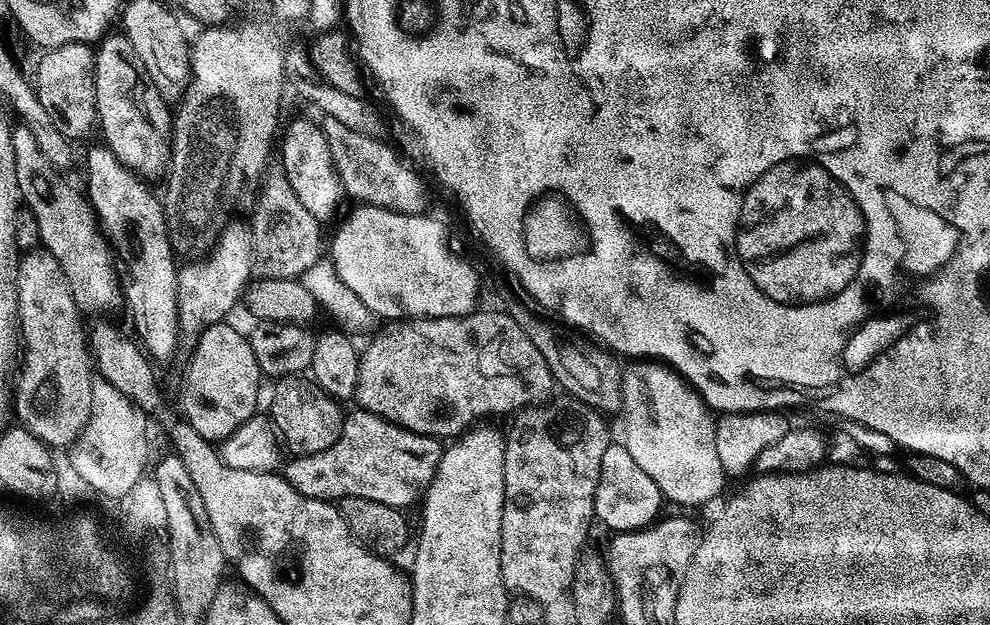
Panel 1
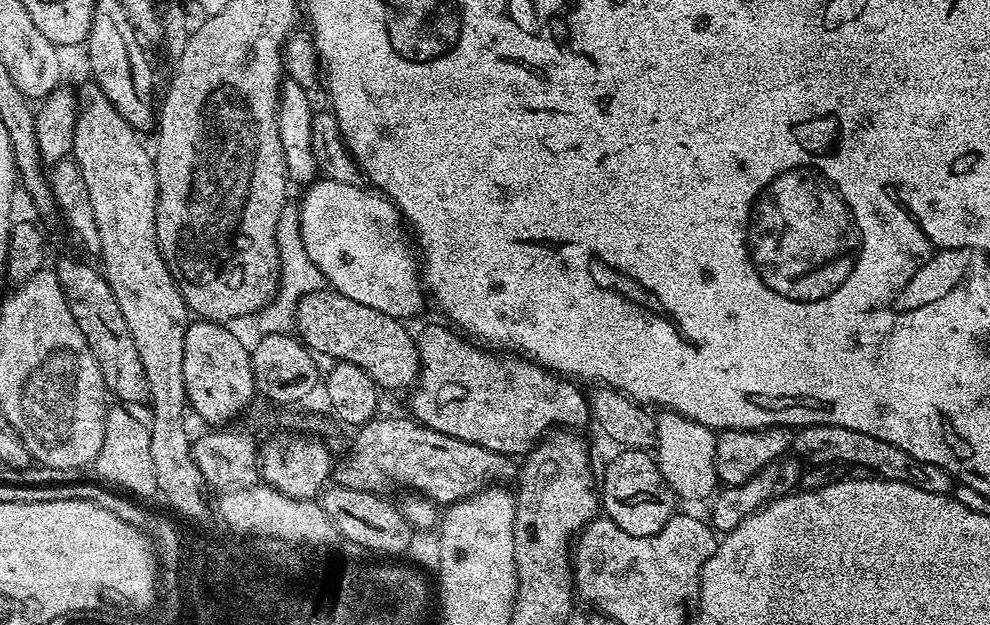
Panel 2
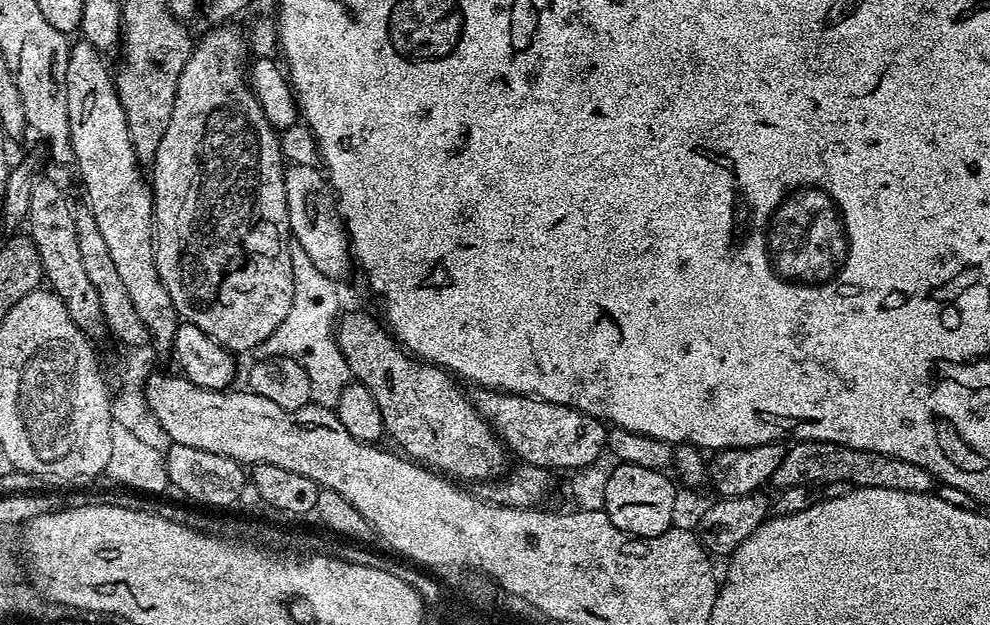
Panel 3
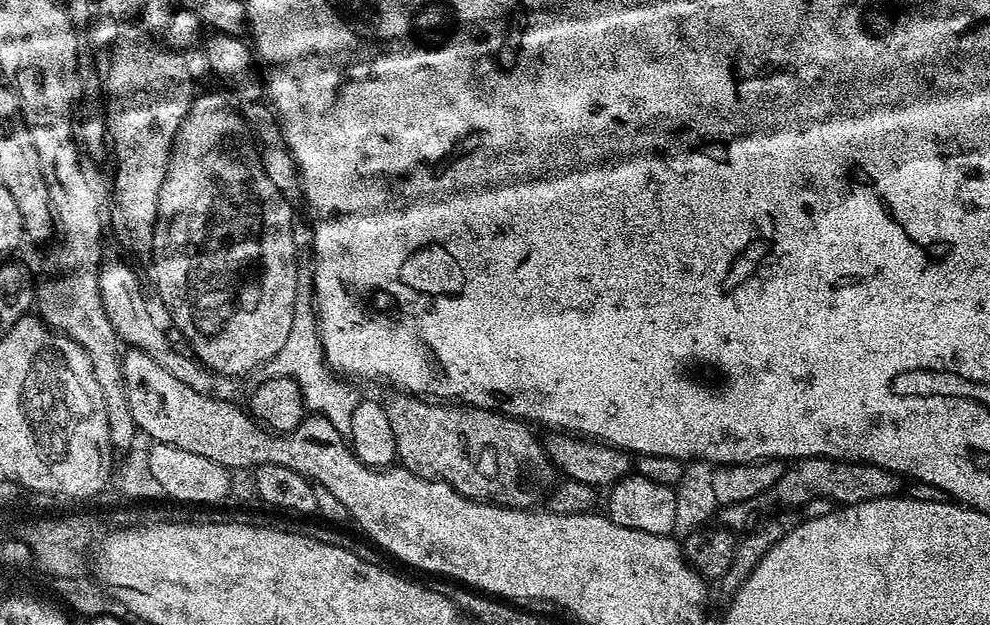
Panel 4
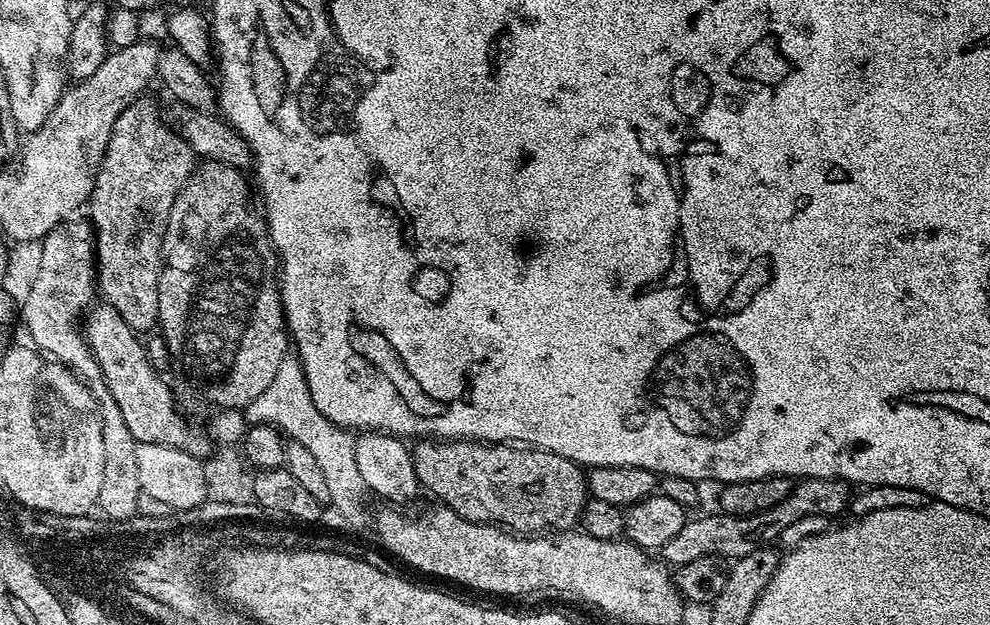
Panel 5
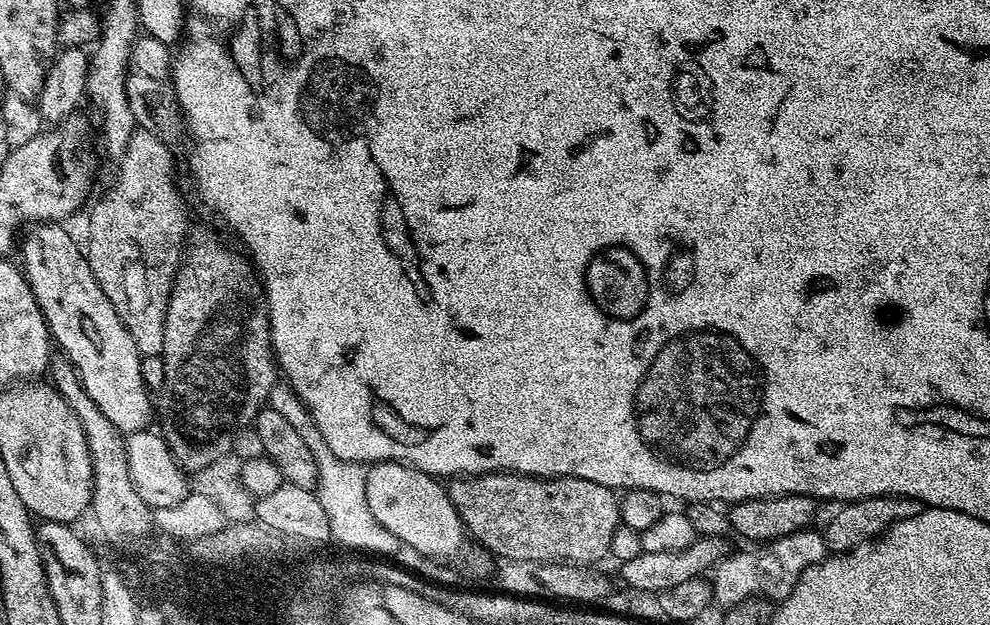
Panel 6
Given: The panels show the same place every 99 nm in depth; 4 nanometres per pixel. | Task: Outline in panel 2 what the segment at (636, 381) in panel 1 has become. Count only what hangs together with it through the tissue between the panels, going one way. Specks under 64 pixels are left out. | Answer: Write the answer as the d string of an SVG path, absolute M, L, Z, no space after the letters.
M664 410L656 416L656 465L660 468L662 478L666 478L666 482L681 501L707 501L717 491L718 481L714 466L716 438L717 433L713 429L677 412Z

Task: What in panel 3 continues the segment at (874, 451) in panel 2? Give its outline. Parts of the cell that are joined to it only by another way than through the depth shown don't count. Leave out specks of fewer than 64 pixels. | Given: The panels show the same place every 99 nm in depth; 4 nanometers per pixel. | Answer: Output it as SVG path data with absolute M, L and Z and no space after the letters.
M797 440L785 451L782 466L774 470L770 481L771 487L774 486L773 489L776 490L795 484L823 486L828 483L844 483L854 488L906 490L910 494L922 494L933 491L934 477L930 470L922 470L922 466L914 466L914 462L902 462L898 458L890 458L870 450L854 450L850 446L817 440Z

